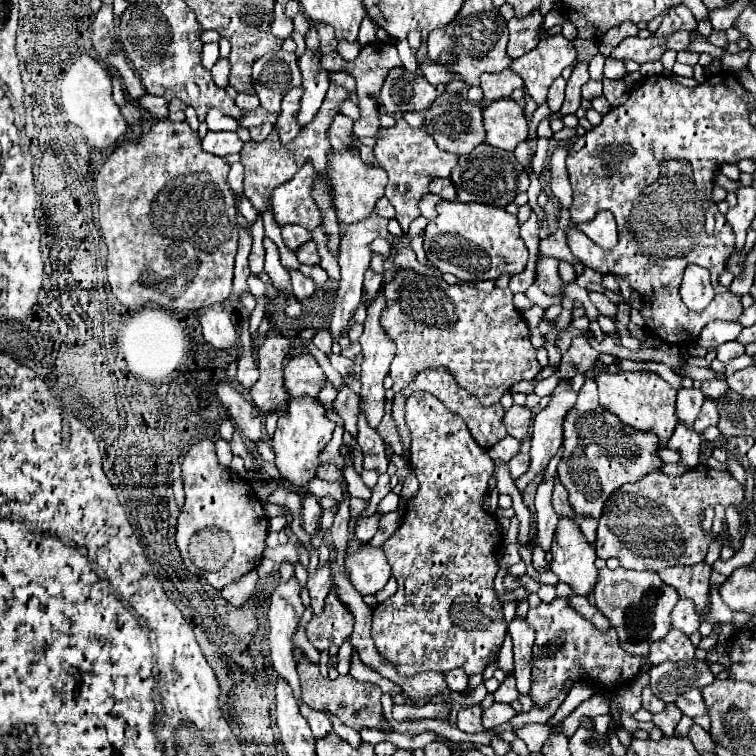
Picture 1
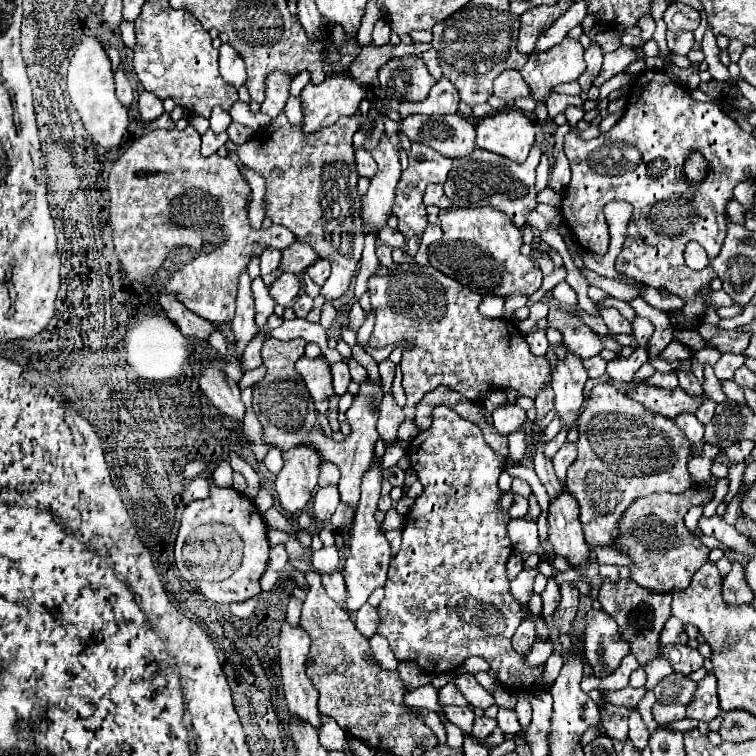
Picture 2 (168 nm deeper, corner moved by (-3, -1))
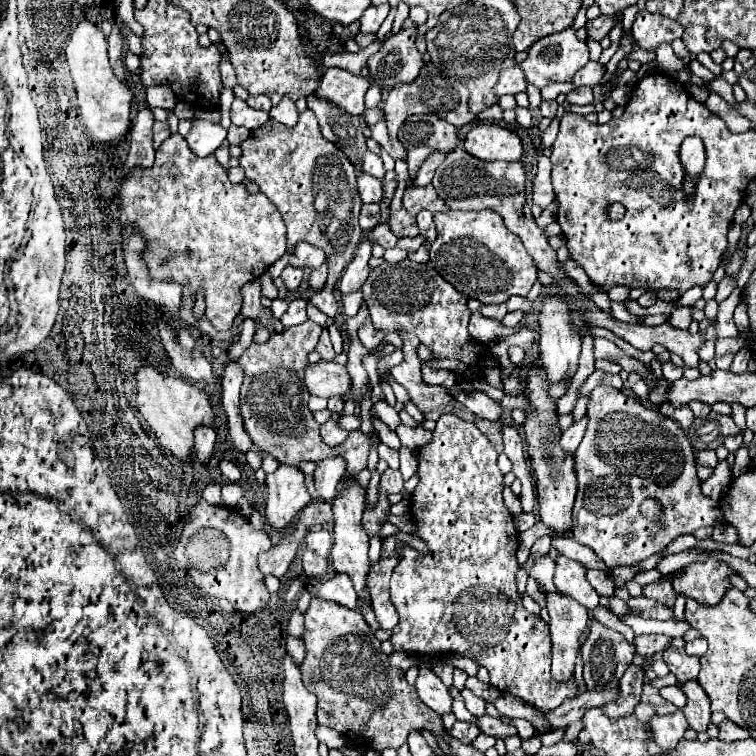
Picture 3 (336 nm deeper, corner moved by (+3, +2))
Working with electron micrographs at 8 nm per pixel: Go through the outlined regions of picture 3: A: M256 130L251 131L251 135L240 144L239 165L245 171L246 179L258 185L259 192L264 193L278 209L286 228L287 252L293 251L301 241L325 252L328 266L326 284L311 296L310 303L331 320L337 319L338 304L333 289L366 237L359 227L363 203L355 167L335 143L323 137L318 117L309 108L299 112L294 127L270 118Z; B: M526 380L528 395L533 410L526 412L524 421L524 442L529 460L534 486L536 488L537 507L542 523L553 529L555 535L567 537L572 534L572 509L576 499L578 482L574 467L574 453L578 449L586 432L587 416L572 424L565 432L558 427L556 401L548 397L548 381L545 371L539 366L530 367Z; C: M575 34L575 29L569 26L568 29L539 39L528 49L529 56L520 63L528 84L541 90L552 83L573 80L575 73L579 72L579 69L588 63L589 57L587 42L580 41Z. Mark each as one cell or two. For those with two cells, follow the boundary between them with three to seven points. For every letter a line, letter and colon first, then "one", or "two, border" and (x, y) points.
A: one
B: two, border (562, 432), (559, 438), (559, 445), (567, 452), (573, 454)
C: one

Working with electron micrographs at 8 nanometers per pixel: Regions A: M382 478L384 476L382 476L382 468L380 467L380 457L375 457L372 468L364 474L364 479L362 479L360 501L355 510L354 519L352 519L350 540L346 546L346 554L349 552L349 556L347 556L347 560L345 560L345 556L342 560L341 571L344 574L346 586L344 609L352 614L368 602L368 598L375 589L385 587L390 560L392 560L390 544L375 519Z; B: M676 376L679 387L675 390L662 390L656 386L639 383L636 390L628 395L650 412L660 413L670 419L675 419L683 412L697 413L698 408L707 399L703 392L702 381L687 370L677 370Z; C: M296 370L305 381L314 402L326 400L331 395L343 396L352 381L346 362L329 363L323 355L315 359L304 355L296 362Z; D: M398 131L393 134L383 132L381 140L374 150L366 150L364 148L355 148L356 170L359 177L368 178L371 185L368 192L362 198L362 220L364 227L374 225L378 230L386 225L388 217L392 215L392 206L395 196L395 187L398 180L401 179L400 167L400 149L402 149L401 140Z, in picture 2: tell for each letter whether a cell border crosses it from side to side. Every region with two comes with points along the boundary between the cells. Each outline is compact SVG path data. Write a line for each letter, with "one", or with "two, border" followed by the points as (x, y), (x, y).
A: one
B: two, border (679, 387), (682, 387), (694, 396), (703, 395)
C: two, border (330, 363), (332, 379), (334, 394)
D: two, border (370, 151), (377, 170), (369, 180)

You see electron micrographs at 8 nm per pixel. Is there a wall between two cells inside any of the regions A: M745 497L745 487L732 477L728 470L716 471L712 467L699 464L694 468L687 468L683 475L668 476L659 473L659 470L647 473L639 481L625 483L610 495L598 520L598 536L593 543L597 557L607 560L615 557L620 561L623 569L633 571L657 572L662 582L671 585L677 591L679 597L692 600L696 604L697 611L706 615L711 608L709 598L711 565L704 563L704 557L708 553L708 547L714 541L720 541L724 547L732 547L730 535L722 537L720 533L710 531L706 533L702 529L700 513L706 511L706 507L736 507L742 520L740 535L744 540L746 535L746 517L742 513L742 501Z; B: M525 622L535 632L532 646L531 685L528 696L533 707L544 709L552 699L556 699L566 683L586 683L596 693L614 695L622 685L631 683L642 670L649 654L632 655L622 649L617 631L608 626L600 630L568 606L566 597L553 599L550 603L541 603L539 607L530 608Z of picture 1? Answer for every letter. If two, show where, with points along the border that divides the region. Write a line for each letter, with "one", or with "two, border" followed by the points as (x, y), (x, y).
A: two, border (703, 562), (697, 562), (693, 565), (667, 566), (657, 572)
B: one

